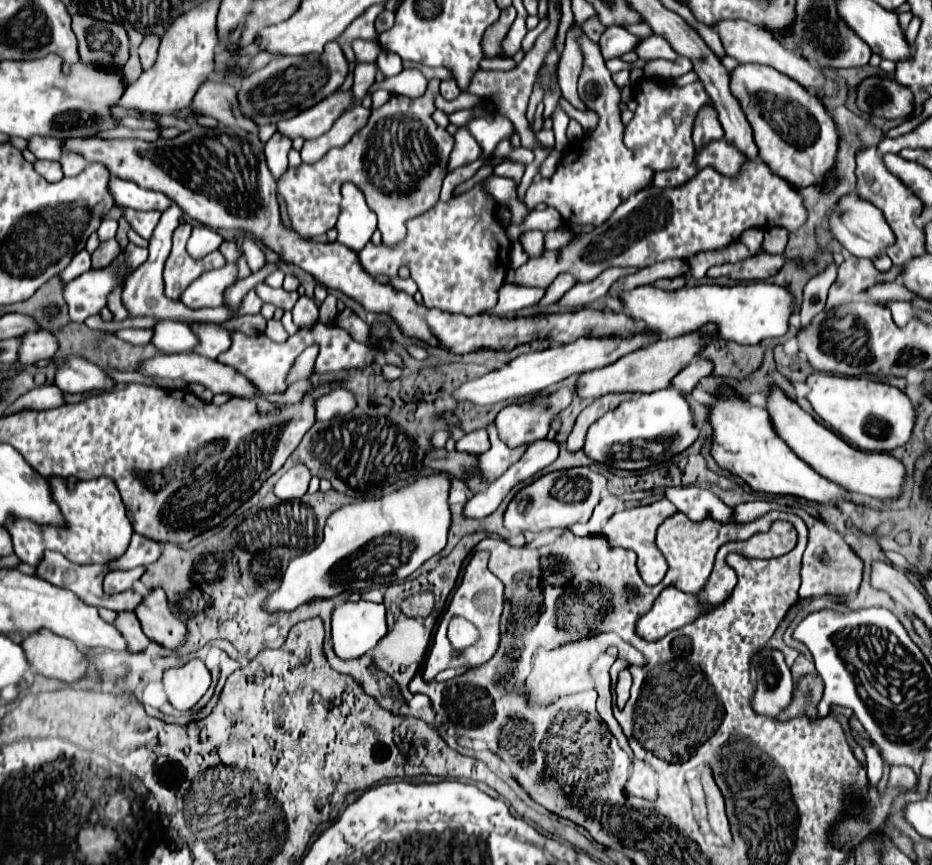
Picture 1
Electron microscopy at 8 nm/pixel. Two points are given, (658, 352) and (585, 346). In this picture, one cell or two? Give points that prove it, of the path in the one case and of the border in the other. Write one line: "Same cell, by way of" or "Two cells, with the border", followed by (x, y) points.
Two cells, with the border (578, 376), (587, 371), (594, 371), (595, 369), (612, 365), (621, 357), (656, 343), (660, 339), (660, 335)

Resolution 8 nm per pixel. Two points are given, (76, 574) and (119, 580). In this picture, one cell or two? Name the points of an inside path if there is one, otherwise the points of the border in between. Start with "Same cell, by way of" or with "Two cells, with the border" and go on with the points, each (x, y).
Two cells, with the border (110, 570), (110, 572), (107, 573), (107, 576), (103, 581), (103, 589), (105, 590), (105, 593), (112, 594)

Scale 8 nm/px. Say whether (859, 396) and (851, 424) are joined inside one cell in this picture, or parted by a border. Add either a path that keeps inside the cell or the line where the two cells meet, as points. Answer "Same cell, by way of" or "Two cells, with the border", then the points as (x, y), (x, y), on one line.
Same cell, by way of (860, 411)

